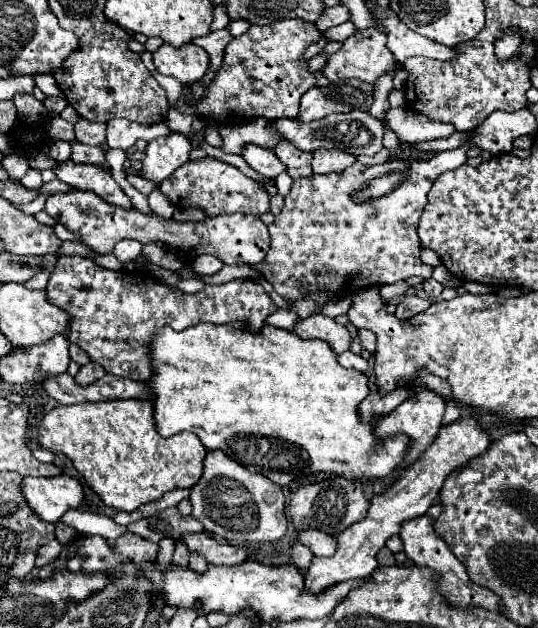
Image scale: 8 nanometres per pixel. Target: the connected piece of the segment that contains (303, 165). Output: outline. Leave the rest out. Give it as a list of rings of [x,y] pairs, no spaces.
[[[280,142],[274,152],[286,164],[288,174],[292,176],[292,180],[296,180],[296,178],[314,178],[312,166],[310,166],[310,162],[312,162],[310,152],[302,152],[290,142]]]

